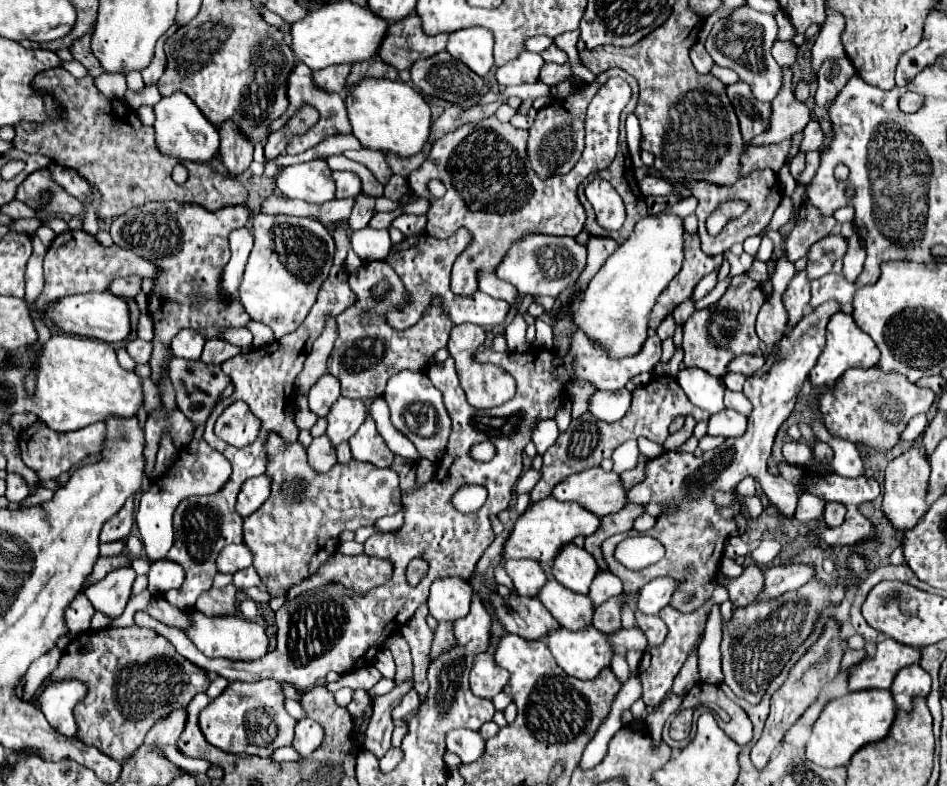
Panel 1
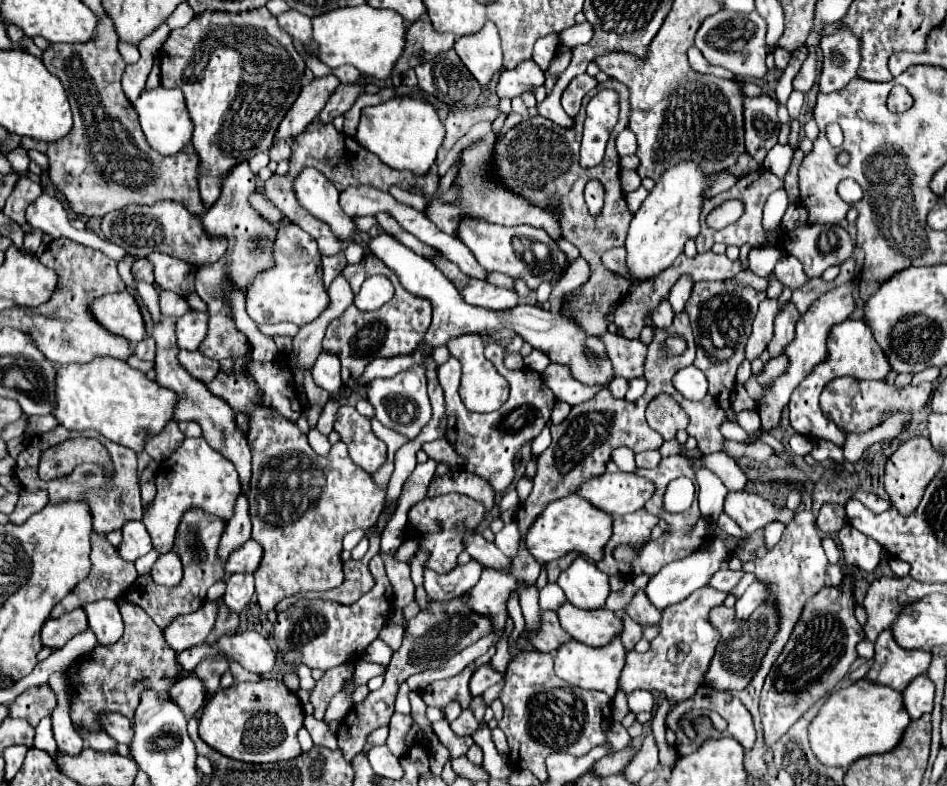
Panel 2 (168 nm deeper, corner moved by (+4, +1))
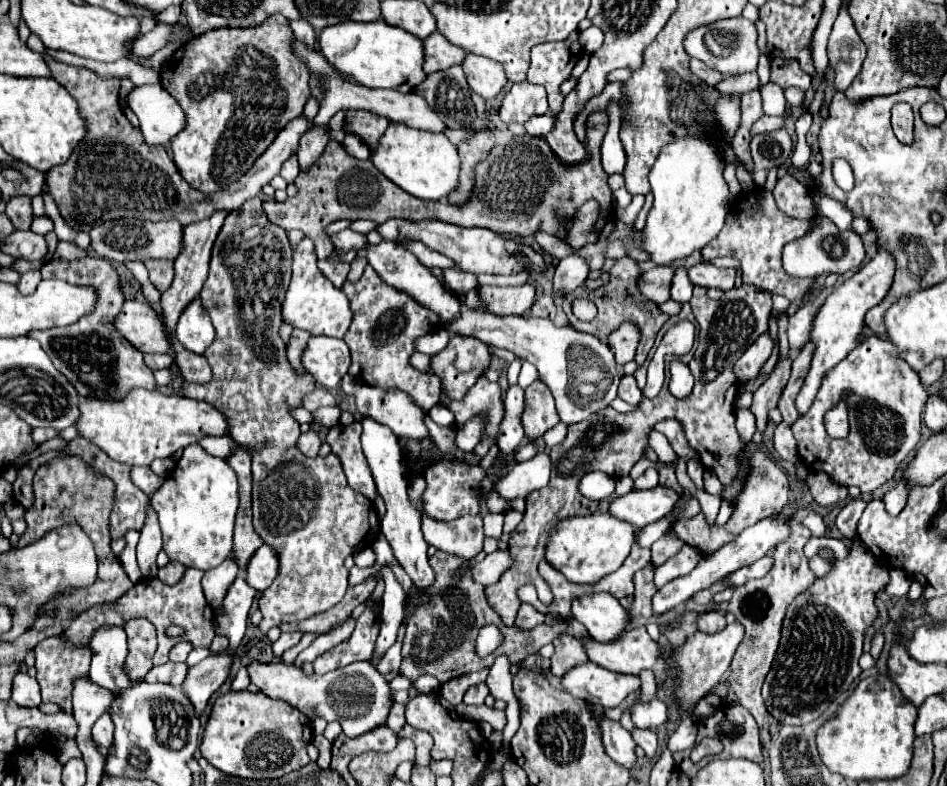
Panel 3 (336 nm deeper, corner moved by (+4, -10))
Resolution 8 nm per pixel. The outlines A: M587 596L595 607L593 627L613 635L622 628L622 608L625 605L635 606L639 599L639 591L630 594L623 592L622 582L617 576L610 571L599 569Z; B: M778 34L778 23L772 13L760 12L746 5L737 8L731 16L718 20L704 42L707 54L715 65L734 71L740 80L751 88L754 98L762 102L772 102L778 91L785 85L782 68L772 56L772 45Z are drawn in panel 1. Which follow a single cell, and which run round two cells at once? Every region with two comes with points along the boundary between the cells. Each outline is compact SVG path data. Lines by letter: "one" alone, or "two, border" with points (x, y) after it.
A: two, border (622, 593), (608, 597), (595, 607)
B: one

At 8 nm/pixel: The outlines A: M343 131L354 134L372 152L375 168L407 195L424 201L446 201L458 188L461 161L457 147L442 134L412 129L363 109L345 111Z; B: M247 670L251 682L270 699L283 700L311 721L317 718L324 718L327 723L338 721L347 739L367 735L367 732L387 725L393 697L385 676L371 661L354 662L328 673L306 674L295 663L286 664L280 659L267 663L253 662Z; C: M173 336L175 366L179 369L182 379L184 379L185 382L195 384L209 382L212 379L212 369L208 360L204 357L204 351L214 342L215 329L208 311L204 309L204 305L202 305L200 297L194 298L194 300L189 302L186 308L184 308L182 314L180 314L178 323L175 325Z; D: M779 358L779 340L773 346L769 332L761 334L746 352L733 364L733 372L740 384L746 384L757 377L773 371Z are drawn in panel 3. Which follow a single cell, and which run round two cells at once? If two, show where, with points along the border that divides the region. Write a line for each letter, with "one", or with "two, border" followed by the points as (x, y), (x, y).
A: two, border (391, 123), (381, 135), (378, 145), (373, 152)
B: one
C: two, border (174, 340), (187, 349), (203, 355)
D: two, border (773, 346), (770, 356), (764, 362), (758, 374)

